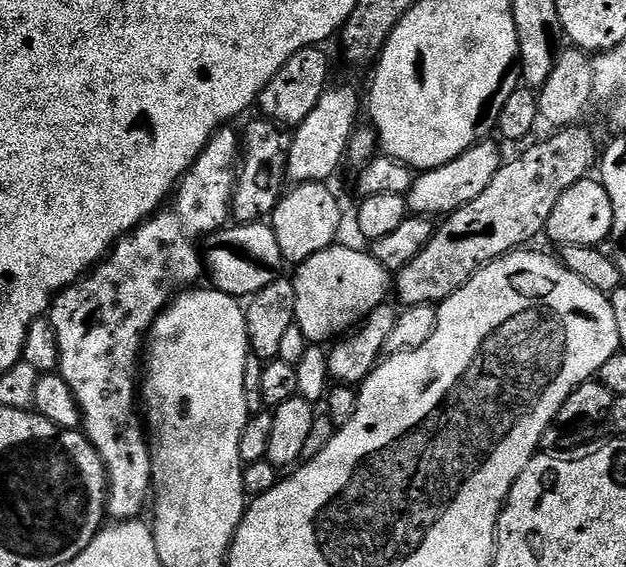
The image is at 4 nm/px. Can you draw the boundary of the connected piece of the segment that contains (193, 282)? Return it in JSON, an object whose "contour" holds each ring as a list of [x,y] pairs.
{"contour":[[[231,127],[214,133],[211,142],[179,182],[169,207],[148,217],[142,225],[122,237],[109,256],[95,266],[86,277],[63,290],[51,303],[49,320],[57,331],[59,368],[65,384],[75,393],[79,409],[83,412],[82,432],[101,455],[107,468],[107,511],[116,522],[129,521],[140,516],[143,504],[148,504],[153,493],[151,480],[151,447],[149,434],[137,404],[137,382],[141,377],[141,354],[145,349],[151,324],[161,316],[173,298],[200,284],[199,276],[205,273],[201,256],[201,242],[208,235],[218,233],[231,217],[231,200],[235,194],[235,181],[241,164],[241,137]]]}

